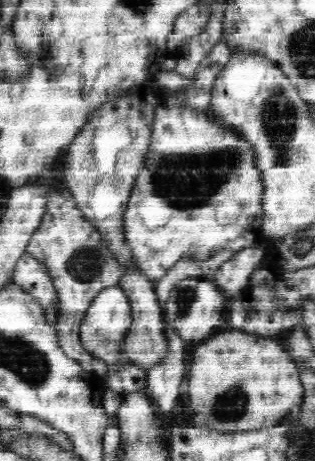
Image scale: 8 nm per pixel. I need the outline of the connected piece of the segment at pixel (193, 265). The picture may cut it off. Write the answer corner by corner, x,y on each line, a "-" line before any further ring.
221,249
215,252
211,257
205,260
193,260
191,257
181,257
179,262
176,262
164,278
157,280
156,295
162,308
162,318
165,319
165,302
170,296
170,292
180,282
185,281
185,278
201,277
212,279
212,277
221,268
223,262
231,260
236,255
235,252
230,252
229,249

